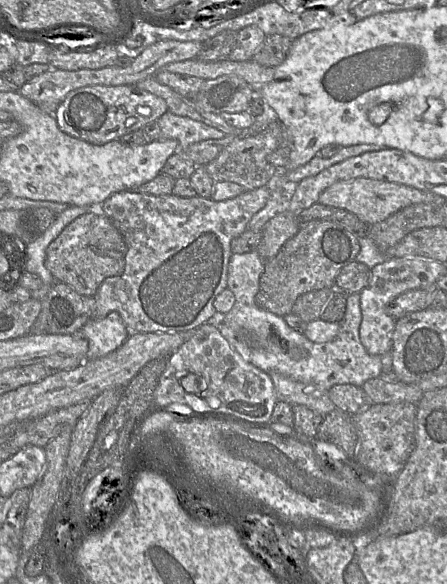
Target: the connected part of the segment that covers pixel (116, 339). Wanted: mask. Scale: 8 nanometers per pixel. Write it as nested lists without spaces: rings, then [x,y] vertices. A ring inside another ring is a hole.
[[[116,311],[102,319],[90,319],[79,331],[88,341],[87,359],[105,356],[120,347],[130,330]]]

